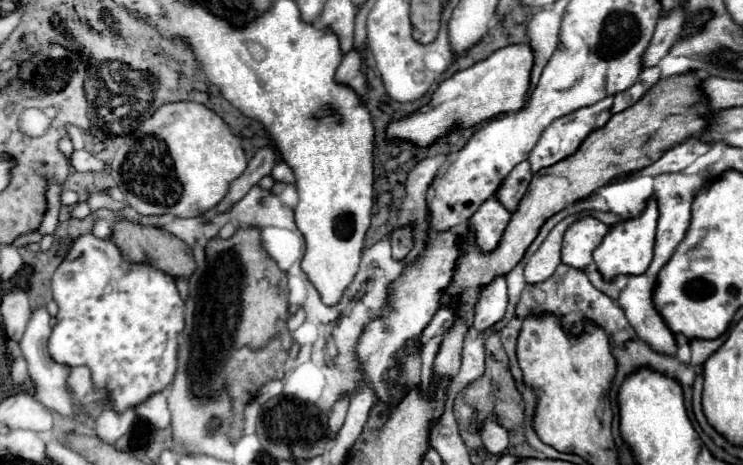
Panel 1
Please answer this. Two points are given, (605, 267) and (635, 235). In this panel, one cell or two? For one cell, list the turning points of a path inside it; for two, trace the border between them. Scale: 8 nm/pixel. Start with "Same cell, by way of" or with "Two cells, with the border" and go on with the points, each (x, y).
Same cell, by way of (619, 249)

